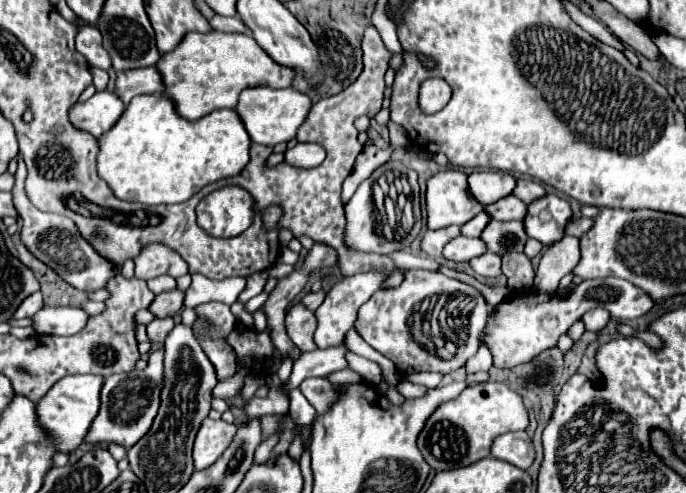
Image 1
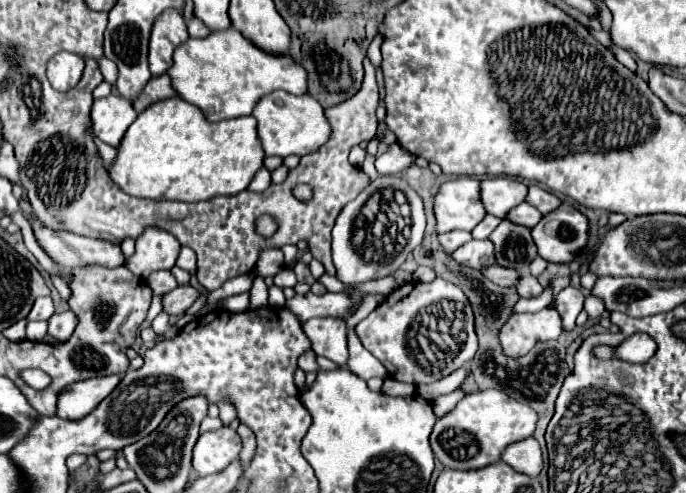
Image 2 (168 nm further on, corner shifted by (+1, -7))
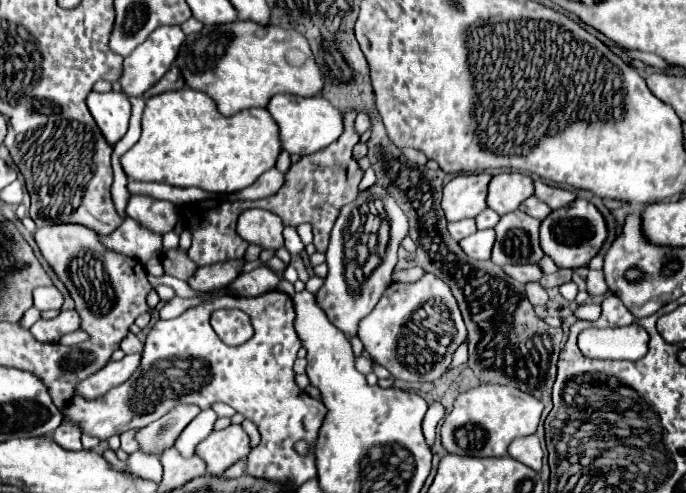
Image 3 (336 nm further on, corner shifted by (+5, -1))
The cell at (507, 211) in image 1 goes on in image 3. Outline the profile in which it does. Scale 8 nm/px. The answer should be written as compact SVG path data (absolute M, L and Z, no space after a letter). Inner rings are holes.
M530 196L528 200L524 200L524 204L520 204L520 208L518 210L524 210L528 216L532 216L532 218L536 218L536 220L544 220L552 210L544 204L544 202L540 202L536 196Z

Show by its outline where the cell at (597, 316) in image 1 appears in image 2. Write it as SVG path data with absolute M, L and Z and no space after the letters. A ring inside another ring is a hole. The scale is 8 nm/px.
M592 294L590 296L586 296L586 302L584 302L584 310L588 312L588 316L590 318L600 318L604 312L606 312L606 308L604 308L604 302L600 302L600 300L596 300Z

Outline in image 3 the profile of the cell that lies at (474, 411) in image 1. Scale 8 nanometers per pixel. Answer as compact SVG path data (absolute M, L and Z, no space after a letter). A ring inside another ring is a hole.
M480 384L462 392L452 412L446 416L440 440L450 454L460 456L504 456L508 444L518 436L530 436L536 432L542 414L542 404L534 396L520 392L518 388L500 384Z

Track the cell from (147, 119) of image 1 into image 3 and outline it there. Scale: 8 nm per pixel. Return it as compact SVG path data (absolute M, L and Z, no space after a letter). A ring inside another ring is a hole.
M182 88L146 100L140 140L120 158L120 164L130 180L162 182L178 188L196 186L224 194L250 186L276 164L278 154L278 126L264 108L222 116L206 94Z

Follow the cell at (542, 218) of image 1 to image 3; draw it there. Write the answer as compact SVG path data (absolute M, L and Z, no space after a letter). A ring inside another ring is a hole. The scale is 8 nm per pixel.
M574 200L572 204L552 210L540 224L540 246L546 256L550 256L558 268L578 268L586 266L602 242L606 240L606 222L594 204L586 200Z

